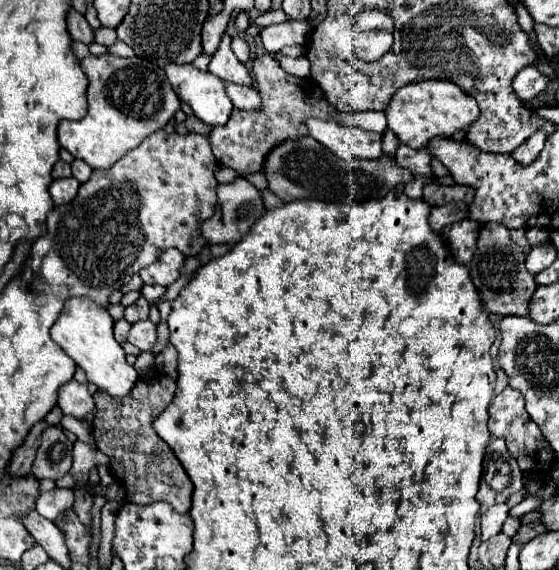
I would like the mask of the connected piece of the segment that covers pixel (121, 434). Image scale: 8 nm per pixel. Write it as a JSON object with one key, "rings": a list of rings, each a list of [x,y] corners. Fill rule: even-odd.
{"rings":[[[152,370],[146,376],[140,376],[132,392],[124,398],[114,398],[104,390],[94,394],[96,412],[94,412],[94,440],[96,448],[110,458],[110,468],[116,480],[126,488],[126,498],[134,504],[152,504],[168,502],[176,512],[188,514],[192,498],[192,482],[182,468],[180,460],[170,452],[170,446],[154,432],[152,420],[158,416],[174,396],[176,380],[160,370]]]}

